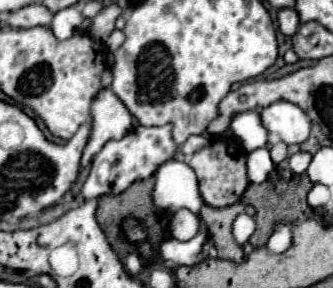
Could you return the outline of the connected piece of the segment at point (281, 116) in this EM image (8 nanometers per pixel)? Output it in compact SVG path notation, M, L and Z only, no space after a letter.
M277 101L261 109L261 119L263 127L287 145L301 145L311 133L309 115L289 101Z

